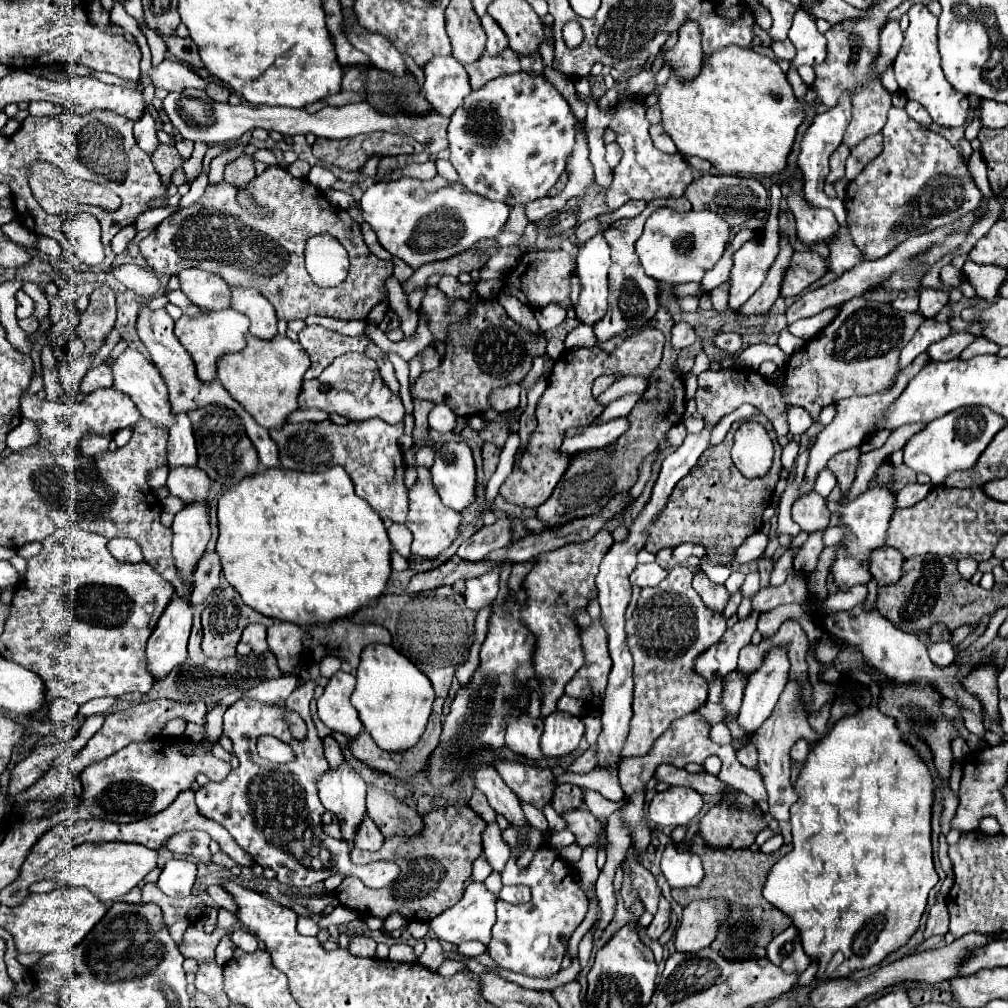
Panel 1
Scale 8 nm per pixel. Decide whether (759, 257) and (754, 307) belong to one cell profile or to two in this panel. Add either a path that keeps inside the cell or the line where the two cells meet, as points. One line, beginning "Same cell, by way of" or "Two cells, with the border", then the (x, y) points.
Two cells, with the border (735, 311), (743, 303), (746, 303), (748, 298), (766, 280), (767, 273), (780, 253), (779, 241), (781, 237)

